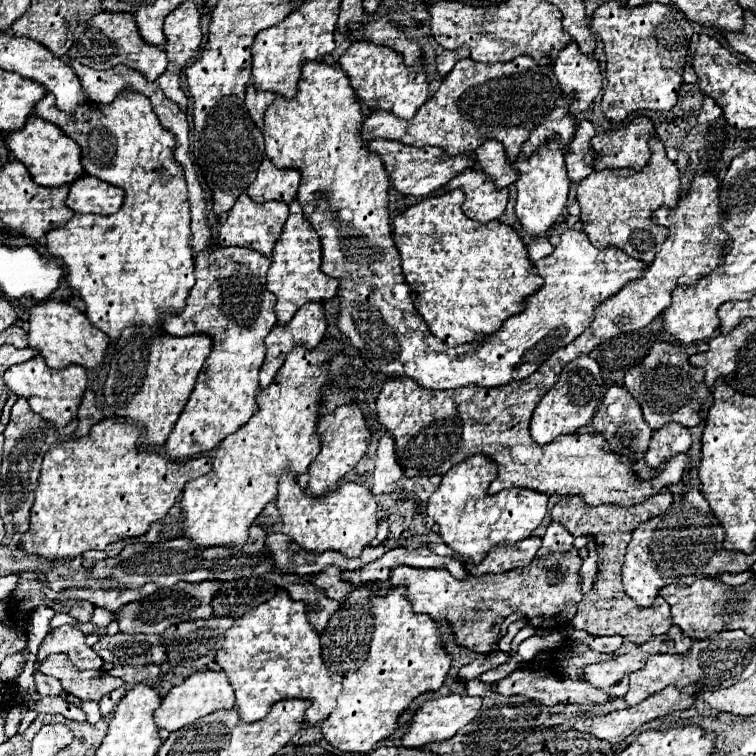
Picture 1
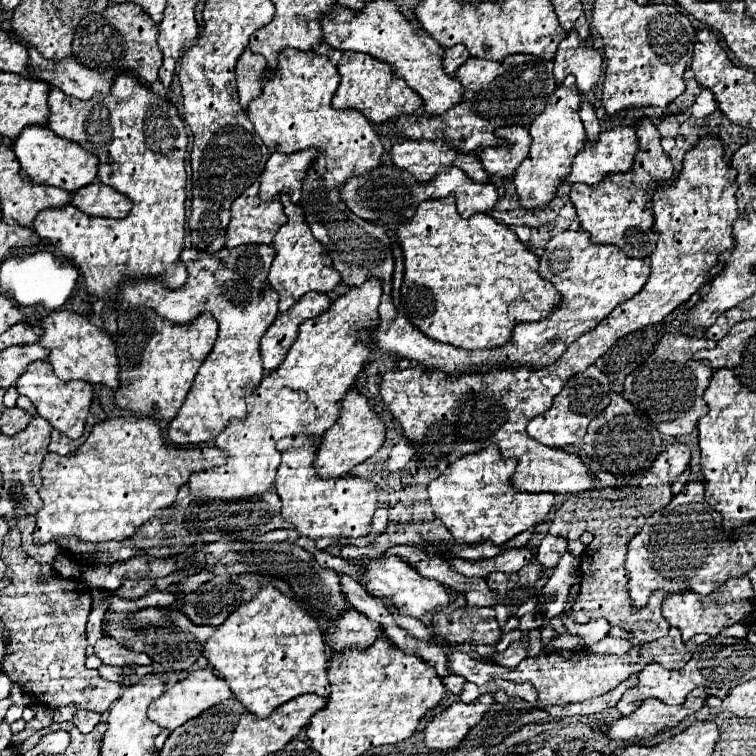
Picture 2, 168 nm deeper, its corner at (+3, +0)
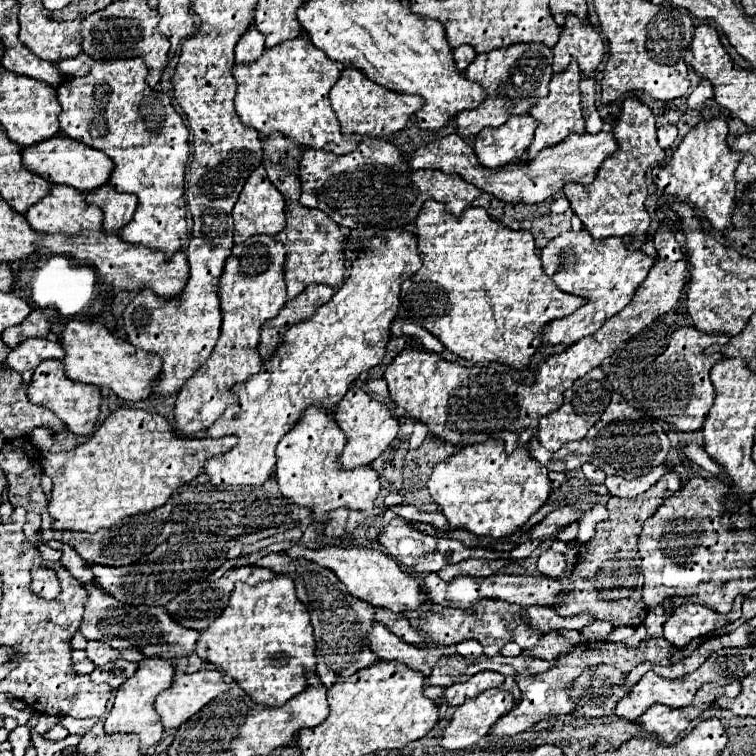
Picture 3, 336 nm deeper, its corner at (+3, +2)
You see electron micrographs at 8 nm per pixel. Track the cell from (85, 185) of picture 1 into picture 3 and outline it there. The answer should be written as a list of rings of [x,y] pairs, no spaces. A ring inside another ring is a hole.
[[[109,184],[87,192],[87,202],[97,204],[103,210],[103,228],[107,232],[121,230],[131,222],[137,206],[137,196],[115,192]]]

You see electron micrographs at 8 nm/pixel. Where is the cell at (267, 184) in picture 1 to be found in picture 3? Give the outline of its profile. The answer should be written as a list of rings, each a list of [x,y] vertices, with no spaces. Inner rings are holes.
[[[363,138],[357,148],[351,154],[335,156],[325,150],[309,148],[303,152],[301,158],[301,204],[307,208],[317,208],[325,212],[333,222],[337,222],[343,228],[349,230],[367,230],[367,234],[375,234],[379,230],[387,228],[407,228],[415,222],[421,206],[425,200],[433,198],[437,202],[443,202],[447,212],[453,216],[461,216],[461,212],[471,206],[471,202],[481,194],[479,188],[465,182],[457,174],[445,174],[441,170],[413,170],[407,162],[407,158],[401,154],[401,150],[383,140],[383,138]]]

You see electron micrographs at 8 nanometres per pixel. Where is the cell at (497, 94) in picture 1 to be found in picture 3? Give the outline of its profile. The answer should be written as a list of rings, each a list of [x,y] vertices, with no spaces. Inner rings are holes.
[[[521,42],[497,48],[487,54],[477,54],[477,58],[467,66],[465,76],[471,82],[479,82],[487,90],[487,98],[475,110],[465,110],[455,116],[453,126],[459,136],[475,136],[487,126],[503,126],[503,122],[515,114],[529,114],[531,106],[545,98],[549,80],[553,76],[553,54],[541,42]]]

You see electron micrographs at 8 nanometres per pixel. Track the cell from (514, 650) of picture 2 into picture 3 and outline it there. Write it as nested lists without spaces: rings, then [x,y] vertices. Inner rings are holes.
[[[549,632],[549,634],[543,634],[541,640],[539,640],[539,646],[537,648],[531,648],[531,650],[523,650],[523,654],[527,656],[537,656],[537,658],[545,658],[545,660],[555,660],[563,654],[569,654],[575,646],[584,644],[586,641],[583,639],[576,643],[563,638],[559,634]]]

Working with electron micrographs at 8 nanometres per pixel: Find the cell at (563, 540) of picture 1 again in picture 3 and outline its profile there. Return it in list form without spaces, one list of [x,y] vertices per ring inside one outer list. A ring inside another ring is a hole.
[[[545,550],[537,562],[537,570],[545,574],[547,578],[561,578],[567,570],[567,562],[563,554],[557,554],[553,550]]]

